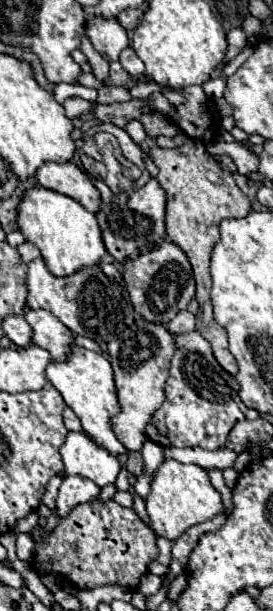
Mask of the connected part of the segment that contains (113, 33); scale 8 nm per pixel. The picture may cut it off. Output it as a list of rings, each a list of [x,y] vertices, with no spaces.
[[[88,16],[86,18],[86,34],[90,36],[94,48],[104,54],[102,58],[106,62],[118,60],[120,52],[128,46],[128,36],[126,30],[118,24],[118,20],[106,20],[98,16]]]

